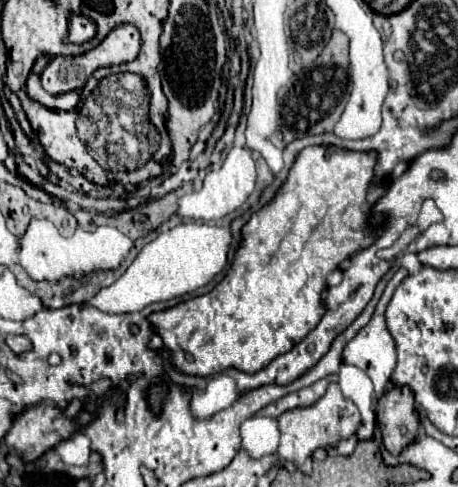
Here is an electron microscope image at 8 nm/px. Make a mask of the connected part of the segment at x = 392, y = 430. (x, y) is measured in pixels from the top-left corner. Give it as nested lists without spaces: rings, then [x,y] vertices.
[[[393,386],[385,392],[377,402],[377,422],[383,432],[383,444],[391,454],[399,454],[407,444],[411,444],[417,436],[419,416],[415,412],[415,396],[409,386]]]

